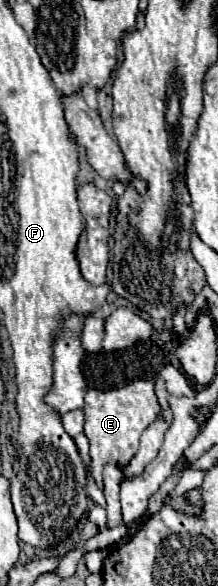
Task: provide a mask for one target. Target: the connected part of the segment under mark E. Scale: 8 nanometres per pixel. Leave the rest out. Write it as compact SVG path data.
M136 380L130 382L122 388L114 390L88 390L86 392L86 424L84 424L84 434L90 440L90 468L88 474L94 478L96 486L102 490L102 474L106 464L114 464L118 468L128 466L132 456L138 452L138 442L140 434L158 418L164 422L172 424L172 410L170 406L162 408L158 404L156 392L154 392L154 382L152 380Z

